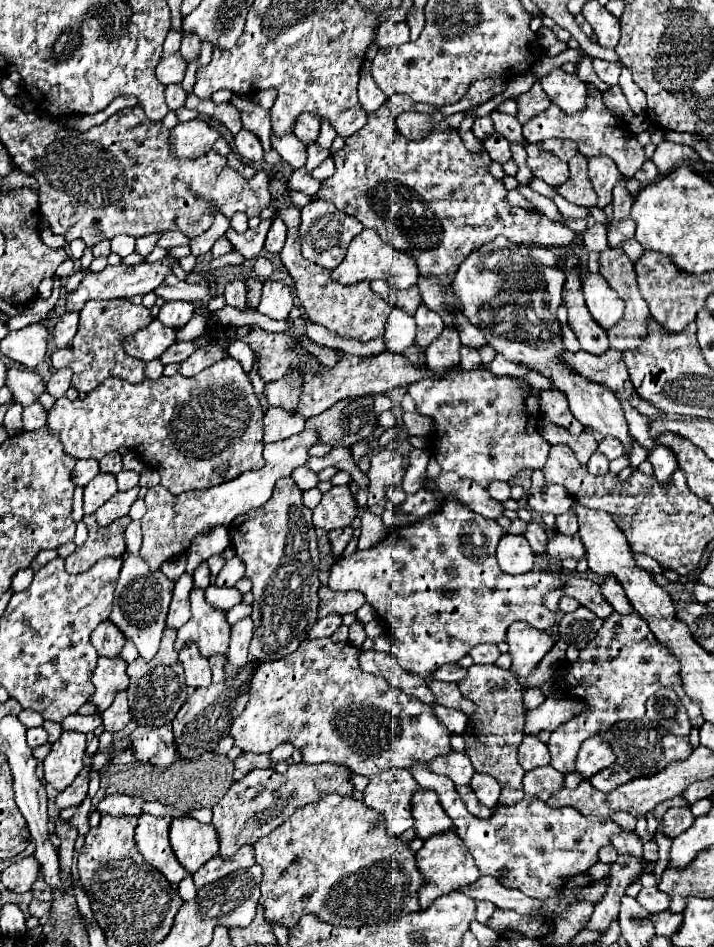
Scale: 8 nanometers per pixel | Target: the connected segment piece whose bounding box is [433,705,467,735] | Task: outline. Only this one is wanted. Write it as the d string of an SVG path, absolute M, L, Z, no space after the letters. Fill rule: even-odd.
M433 707L437 719L451 731L451 733L463 733L465 731L465 725L467 725L467 717L461 713L461 711L455 711L455 709L447 709L447 707Z

